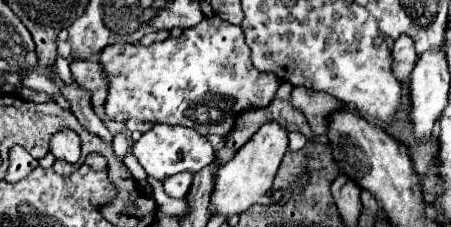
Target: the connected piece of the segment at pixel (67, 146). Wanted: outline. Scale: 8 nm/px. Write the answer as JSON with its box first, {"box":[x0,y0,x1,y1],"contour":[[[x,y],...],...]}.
{"box":[50,129,80,163],"contour":[[[70,129],[58,131],[50,139],[50,153],[56,159],[64,159],[68,163],[76,163],[80,159],[80,137]]]}

